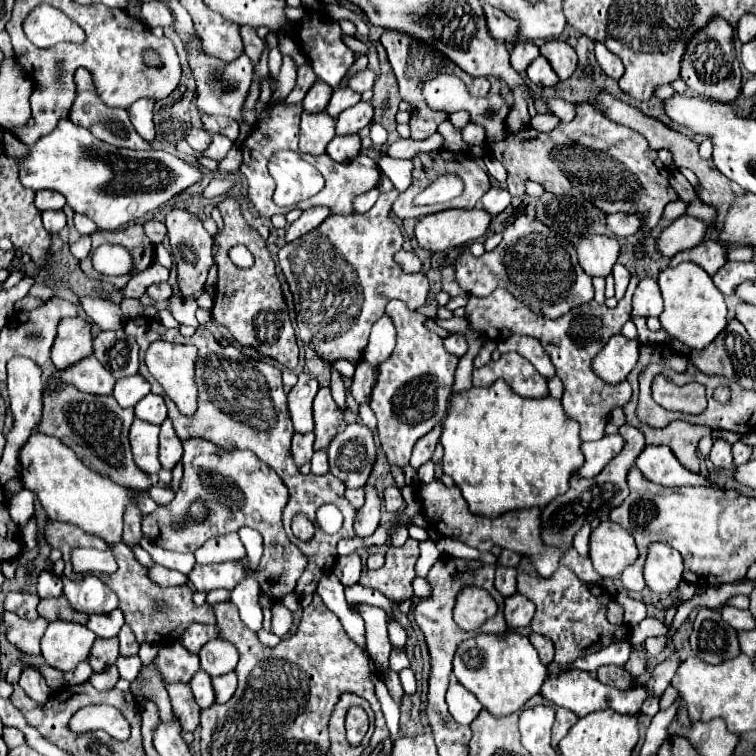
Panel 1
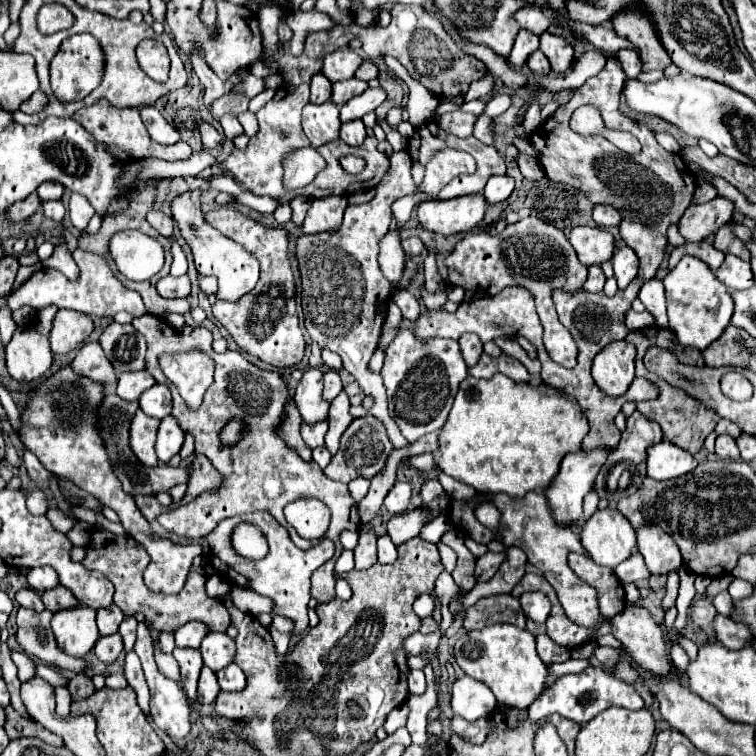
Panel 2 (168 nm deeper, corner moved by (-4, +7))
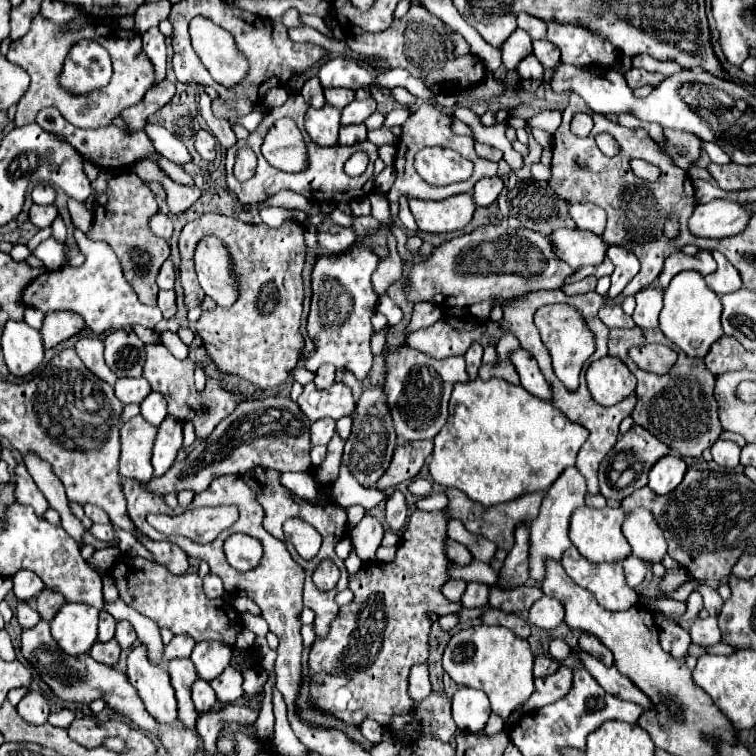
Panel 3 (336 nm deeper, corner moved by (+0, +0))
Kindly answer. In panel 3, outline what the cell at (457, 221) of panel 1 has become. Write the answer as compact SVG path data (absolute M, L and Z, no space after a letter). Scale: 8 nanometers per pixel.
M459 193L441 201L409 199L409 209L415 223L425 233L447 233L463 229L475 211L475 201L469 193Z

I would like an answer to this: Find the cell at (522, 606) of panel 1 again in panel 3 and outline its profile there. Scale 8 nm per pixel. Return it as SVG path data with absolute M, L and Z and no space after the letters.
M541 597L531 609L529 609L529 623L541 627L541 629L553 629L557 627L565 617L565 609L561 601L553 597Z

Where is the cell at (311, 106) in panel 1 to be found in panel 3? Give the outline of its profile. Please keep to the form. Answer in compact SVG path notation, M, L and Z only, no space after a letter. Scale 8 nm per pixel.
M319 77L307 79L305 85L303 85L303 89L301 89L301 95L303 95L303 99L305 99L305 103L309 107L319 109L319 107L325 105L325 95L323 95L323 87L319 83Z

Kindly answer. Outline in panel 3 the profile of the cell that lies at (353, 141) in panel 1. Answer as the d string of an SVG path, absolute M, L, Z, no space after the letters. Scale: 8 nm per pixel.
M363 123L347 125L347 127L339 129L339 143L343 143L343 145L355 145L365 139L367 139L367 127Z

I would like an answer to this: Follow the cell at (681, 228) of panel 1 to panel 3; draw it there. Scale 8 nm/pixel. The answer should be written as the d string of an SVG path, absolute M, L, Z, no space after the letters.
M709 201L705 205L697 205L691 219L689 229L697 237L723 239L731 235L739 235L747 229L749 219L753 217L743 205L735 201Z

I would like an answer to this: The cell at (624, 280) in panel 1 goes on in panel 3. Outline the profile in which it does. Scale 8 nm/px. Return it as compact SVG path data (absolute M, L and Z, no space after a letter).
M613 245L607 249L607 257L613 261L615 269L611 273L611 287L607 291L609 299L615 299L623 293L625 285L639 273L639 261L635 257L635 253L627 247L621 245Z

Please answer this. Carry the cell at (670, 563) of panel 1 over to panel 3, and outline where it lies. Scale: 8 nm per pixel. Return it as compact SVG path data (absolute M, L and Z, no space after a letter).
M633 509L623 521L623 535L633 547L633 555L647 563L657 563L667 553L667 541L657 519L647 509Z

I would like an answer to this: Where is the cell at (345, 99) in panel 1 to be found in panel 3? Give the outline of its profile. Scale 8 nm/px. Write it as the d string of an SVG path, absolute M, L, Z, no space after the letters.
M325 89L325 99L329 105L343 109L345 105L349 105L355 99L355 91L351 91L351 89Z

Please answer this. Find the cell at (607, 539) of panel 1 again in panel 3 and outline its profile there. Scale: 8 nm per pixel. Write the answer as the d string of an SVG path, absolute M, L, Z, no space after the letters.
M581 505L579 509L575 509L575 513L571 517L571 527L569 527L571 543L591 563L613 563L613 561L621 561L623 557L629 557L631 555L631 545L627 543L627 539L621 533L623 521L625 521L625 513L623 513L621 507L615 507L615 509L613 507L595 509L595 507L589 507L589 505Z

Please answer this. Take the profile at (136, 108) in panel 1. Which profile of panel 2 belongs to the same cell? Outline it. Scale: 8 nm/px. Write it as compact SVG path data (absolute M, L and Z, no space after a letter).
M143 106L143 108L139 108L139 114L141 114L141 120L143 120L149 136L155 142L159 142L159 144L179 142L179 132L165 122L165 118L159 114L159 110L155 106Z

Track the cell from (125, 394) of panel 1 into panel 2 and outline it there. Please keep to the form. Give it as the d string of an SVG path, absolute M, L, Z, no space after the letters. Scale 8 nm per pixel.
M147 370L123 372L117 382L117 394L123 400L139 400L139 396L155 384L155 378Z

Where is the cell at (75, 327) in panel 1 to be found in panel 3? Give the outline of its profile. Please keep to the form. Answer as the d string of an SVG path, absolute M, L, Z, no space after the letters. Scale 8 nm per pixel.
M51 311L51 313L45 313L43 327L41 327L45 349L51 349L57 343L61 343L63 339L73 337L83 327L85 327L85 321L75 311Z

